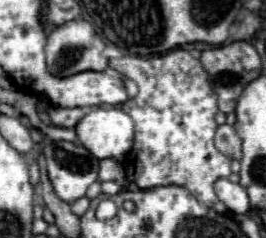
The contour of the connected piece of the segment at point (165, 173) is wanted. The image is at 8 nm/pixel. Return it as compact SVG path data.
M174 49L150 59L126 55L112 59L110 67L138 85L138 95L122 105L122 111L128 113L136 125L134 147L124 159L128 181L136 183L140 189L180 185L206 207L228 213L226 205L222 205L214 193L214 181L232 173L230 159L214 147L218 127L214 115L218 113L218 105L202 63L188 51Z

